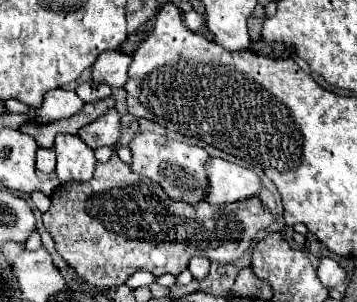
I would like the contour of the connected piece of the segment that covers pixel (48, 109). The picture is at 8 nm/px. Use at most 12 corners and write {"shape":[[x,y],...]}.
{"shape":[[66,89],[44,95],[32,119],[52,123],[72,117],[84,101]]}

